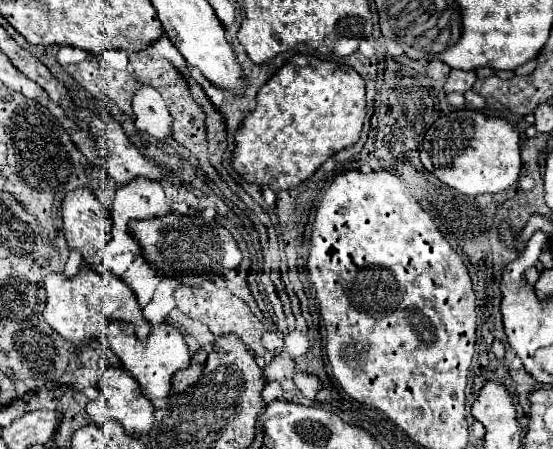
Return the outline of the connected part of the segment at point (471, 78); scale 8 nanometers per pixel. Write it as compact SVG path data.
M451 70L443 90L445 90L445 94L451 94L451 92L459 92L459 94L465 94L467 90L471 90L471 86L473 86L473 82L475 82L475 80L477 80L475 72Z

